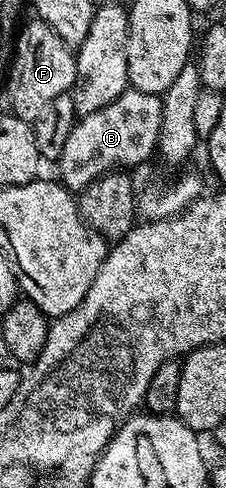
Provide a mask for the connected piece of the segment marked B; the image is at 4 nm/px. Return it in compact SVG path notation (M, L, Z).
M135 90L123 92L110 106L102 106L102 110L94 110L94 114L81 116L69 130L65 146L58 159L60 166L59 179L69 190L83 190L90 182L113 170L132 170L135 164L148 160L156 152L156 143L160 137L162 126L162 99L154 94L142 94Z

